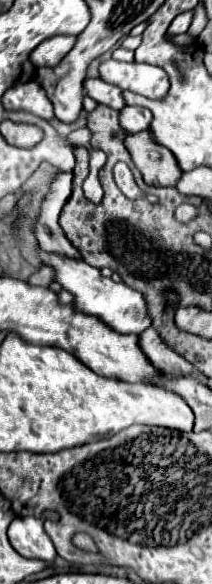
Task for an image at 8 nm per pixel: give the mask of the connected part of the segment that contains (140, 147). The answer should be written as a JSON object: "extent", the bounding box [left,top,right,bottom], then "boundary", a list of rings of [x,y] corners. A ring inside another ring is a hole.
{"extent":[125,130,181,186],"boundary":[[[147,130],[137,132],[137,134],[127,134],[125,144],[127,144],[127,150],[131,152],[133,164],[139,168],[143,180],[149,186],[175,186],[177,184],[177,180],[181,178],[179,166],[175,172],[177,160],[167,148],[155,144]]]}

